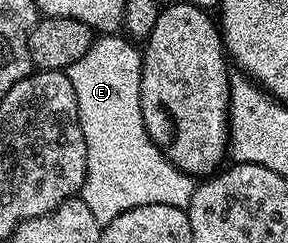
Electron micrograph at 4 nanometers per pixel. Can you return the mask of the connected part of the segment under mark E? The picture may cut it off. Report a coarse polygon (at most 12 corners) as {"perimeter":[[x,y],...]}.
{"perimeter":[[100,34],[66,69],[102,226],[187,209],[193,177],[144,125],[142,52]]}

